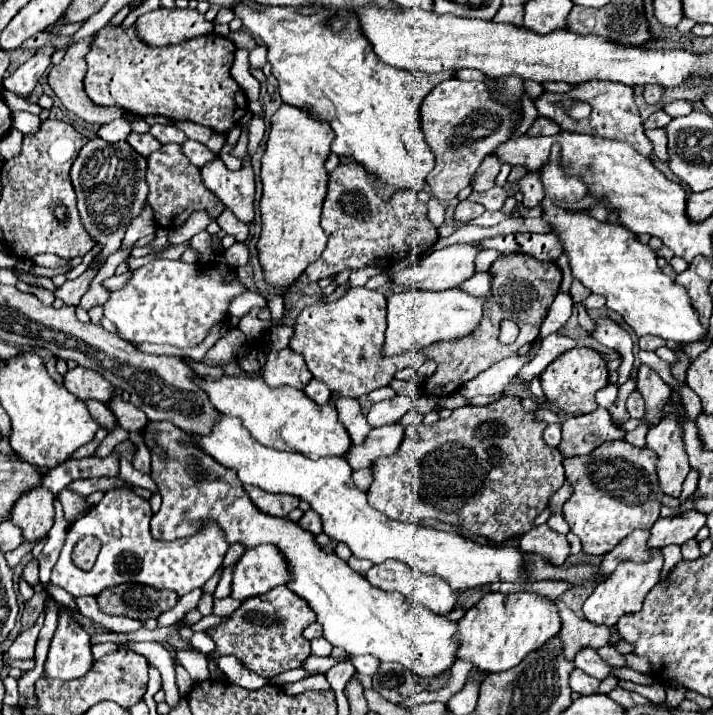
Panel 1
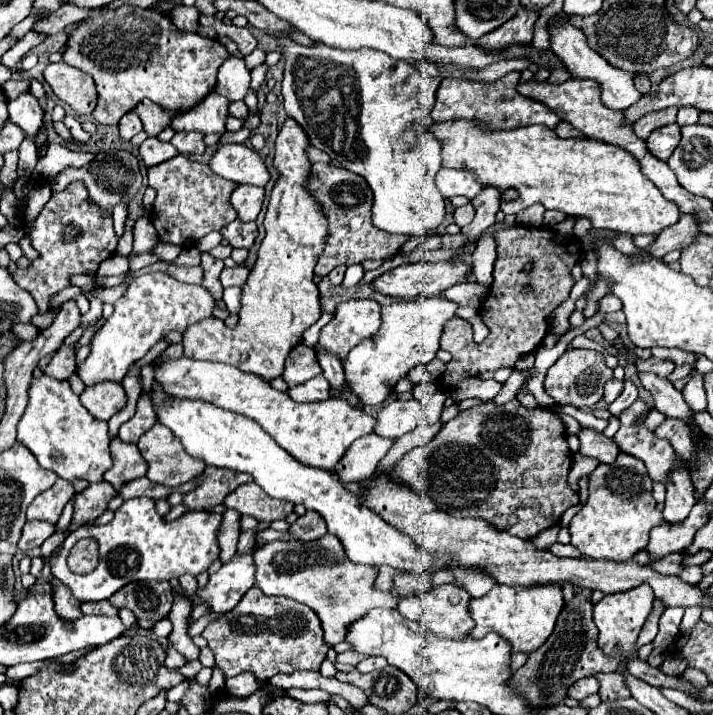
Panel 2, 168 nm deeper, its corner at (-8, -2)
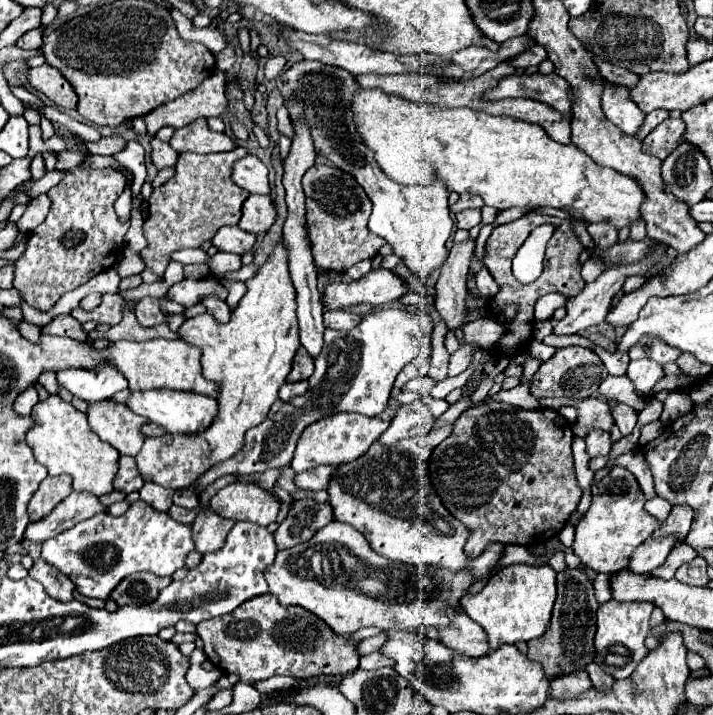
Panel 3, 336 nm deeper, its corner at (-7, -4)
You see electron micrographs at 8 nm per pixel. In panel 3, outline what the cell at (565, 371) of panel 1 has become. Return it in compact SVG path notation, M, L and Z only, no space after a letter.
M569 346L569 348L559 348L549 360L545 360L539 370L533 376L533 384L531 384L531 394L535 398L549 398L549 396L557 396L557 398L573 398L573 400L585 400L585 398L593 398L597 396L599 384L609 376L609 372L605 370L601 358L589 350L589 348L581 348L581 346Z

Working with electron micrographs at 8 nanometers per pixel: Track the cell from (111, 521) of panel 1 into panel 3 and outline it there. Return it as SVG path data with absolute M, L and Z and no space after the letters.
M137 500L119 518L101 512L95 518L87 518L71 530L45 540L41 558L71 578L79 594L107 600L113 588L131 574L153 572L155 576L171 576L175 570L185 568L185 560L193 550L191 524L181 524L169 514Z

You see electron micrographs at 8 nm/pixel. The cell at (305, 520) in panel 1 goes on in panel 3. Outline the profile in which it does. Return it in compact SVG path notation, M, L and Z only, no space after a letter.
M295 500L287 518L279 524L275 532L275 544L279 548L293 548L307 542L319 528L333 520L329 504L319 504L315 500Z

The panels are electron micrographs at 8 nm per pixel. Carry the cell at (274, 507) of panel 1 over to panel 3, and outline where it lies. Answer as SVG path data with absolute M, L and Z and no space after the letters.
M233 482L221 488L211 498L209 508L223 518L245 520L259 526L267 526L271 522L277 522L281 502L275 494L255 484Z

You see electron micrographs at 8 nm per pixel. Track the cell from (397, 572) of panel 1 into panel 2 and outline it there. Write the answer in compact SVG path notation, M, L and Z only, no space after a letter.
M454 584L434 586L426 594L418 594L424 600L420 622L426 624L438 638L468 638L474 626L468 602L470 594Z

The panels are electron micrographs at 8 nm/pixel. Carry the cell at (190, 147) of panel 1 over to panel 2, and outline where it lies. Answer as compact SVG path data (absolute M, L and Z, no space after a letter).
M246 144L220 146L210 162L210 168L222 178L236 184L244 182L252 186L266 186L266 182L270 180L264 160Z

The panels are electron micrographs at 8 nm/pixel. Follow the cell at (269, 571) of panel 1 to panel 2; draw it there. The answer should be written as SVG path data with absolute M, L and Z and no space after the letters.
M324 534L318 540L312 542L268 542L254 554L256 562L256 586L268 594L268 596L284 596L292 598L296 602L302 602L310 606L324 628L324 642L330 646L327 658L334 664L337 671L350 672L354 669L336 661L337 652L334 646L338 642L344 642L348 626L372 608L390 608L396 610L398 600L422 594L432 590L434 582L430 574L416 574L416 572L402 572L394 576L394 586L390 592L380 592L374 588L374 582L378 578L378 568L374 566L360 566L356 562L350 562L344 554L344 546L340 546L340 540L334 534Z

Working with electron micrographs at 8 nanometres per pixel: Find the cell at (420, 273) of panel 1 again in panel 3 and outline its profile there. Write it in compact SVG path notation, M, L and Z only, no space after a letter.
M377 268L355 282L333 282L323 294L323 306L327 310L341 310L351 304L373 304L383 306L399 300L409 292L407 282L393 270Z

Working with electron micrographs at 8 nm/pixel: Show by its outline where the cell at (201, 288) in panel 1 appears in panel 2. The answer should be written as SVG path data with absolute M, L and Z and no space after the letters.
M164 272L142 274L130 282L126 294L114 304L114 314L94 334L90 356L76 364L76 374L84 386L122 382L128 368L140 360L162 336L168 336L170 330L184 332L186 326L212 316L212 306L214 298L202 286L178 282Z

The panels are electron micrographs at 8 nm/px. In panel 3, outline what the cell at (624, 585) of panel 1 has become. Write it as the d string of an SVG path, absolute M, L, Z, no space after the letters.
M609 600L597 610L597 634L595 634L595 662L615 680L627 678L637 664L649 654L645 648L645 636L649 632L649 618L655 604L651 602L617 602Z

